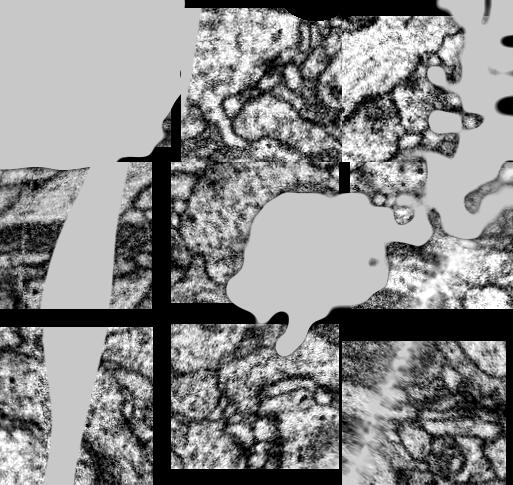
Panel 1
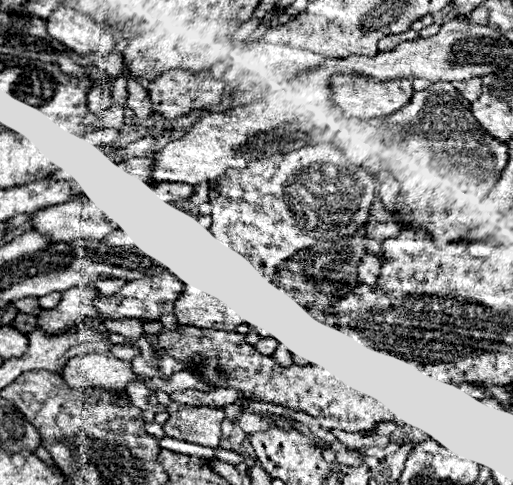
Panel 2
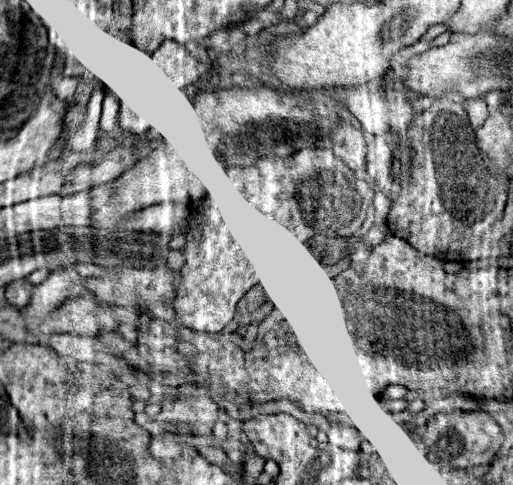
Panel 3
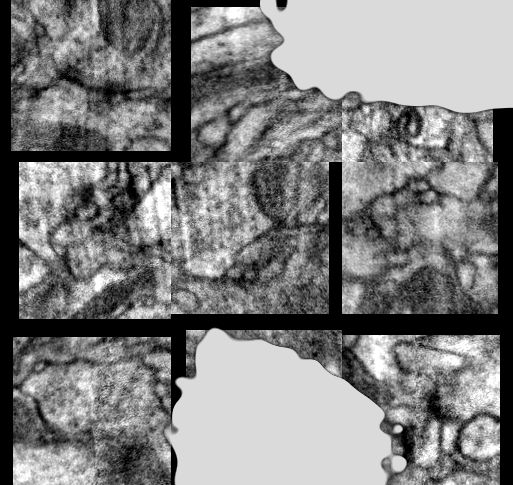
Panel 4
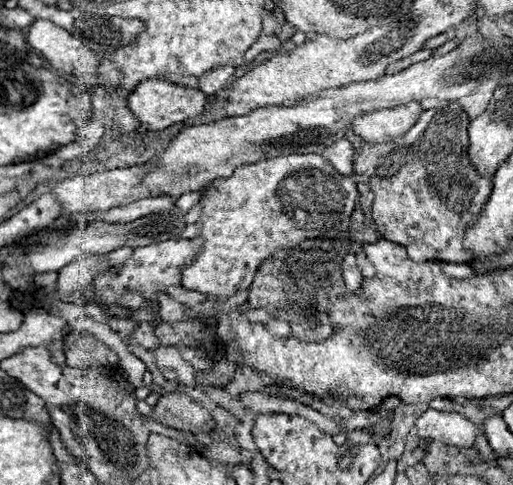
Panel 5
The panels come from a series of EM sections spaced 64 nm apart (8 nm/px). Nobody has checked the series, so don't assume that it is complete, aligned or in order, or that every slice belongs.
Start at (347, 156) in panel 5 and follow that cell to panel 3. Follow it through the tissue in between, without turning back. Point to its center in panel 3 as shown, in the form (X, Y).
(350, 146)

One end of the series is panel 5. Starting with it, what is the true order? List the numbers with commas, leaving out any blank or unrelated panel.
5, 2, 3, 4, 1

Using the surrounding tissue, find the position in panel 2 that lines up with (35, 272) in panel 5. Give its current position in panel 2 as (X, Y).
(38, 294)

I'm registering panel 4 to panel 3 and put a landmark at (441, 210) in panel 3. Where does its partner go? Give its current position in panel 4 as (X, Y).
(105, 44)

